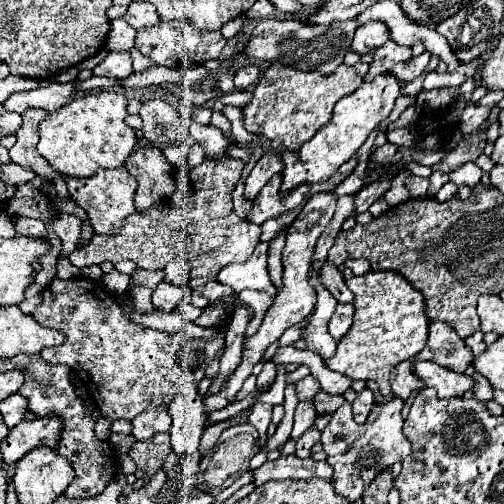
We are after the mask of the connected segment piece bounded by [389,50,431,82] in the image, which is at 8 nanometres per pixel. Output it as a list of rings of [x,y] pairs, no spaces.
[[[425,50],[421,56],[411,58],[411,60],[407,60],[407,62],[401,62],[401,64],[393,66],[393,68],[389,70],[389,74],[397,76],[397,80],[409,82],[409,80],[413,80],[415,76],[419,76],[419,74],[425,70],[425,66],[429,64],[429,58],[431,58],[431,54]]]

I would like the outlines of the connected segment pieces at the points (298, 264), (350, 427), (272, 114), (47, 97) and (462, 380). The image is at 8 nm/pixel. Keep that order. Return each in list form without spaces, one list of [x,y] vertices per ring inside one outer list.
[[[319,192],[319,194],[313,194],[303,210],[299,212],[299,216],[289,224],[289,228],[285,230],[285,250],[283,250],[283,288],[277,292],[271,308],[267,310],[265,318],[263,318],[263,324],[259,328],[259,332],[251,338],[247,338],[245,346],[243,346],[243,360],[241,364],[237,366],[237,370],[229,376],[225,388],[213,396],[213,398],[207,398],[205,400],[205,414],[213,412],[213,410],[219,410],[219,408],[225,408],[227,404],[233,402],[233,396],[241,390],[245,378],[251,374],[253,366],[261,360],[263,352],[267,350],[267,346],[275,340],[279,340],[279,336],[299,324],[305,316],[309,316],[313,312],[313,304],[315,304],[315,290],[309,286],[307,282],[307,274],[309,274],[309,264],[311,264],[311,256],[313,256],[313,248],[315,248],[315,242],[317,242],[317,236],[323,232],[323,228],[329,224],[329,220],[333,218],[335,214],[335,206],[337,206],[337,194],[335,192]]]
[[[393,398],[389,402],[375,402],[365,424],[355,424],[347,402],[335,410],[333,420],[321,432],[321,444],[327,452],[327,462],[333,468],[333,488],[337,494],[345,496],[349,502],[355,502],[363,496],[365,488],[373,482],[377,474],[389,470],[395,462],[401,462],[411,452],[411,442],[403,434],[403,400]]]
[[[357,62],[355,66],[339,66],[333,74],[317,74],[317,72],[301,72],[291,70],[283,64],[269,66],[259,82],[253,88],[253,102],[243,108],[243,124],[249,132],[263,134],[271,140],[269,152],[257,160],[251,174],[245,180],[245,198],[255,200],[257,192],[267,184],[267,180],[285,168],[283,152],[297,152],[303,142],[315,136],[319,128],[323,128],[331,120],[333,106],[339,98],[351,94],[363,82],[369,64]]]
[[[75,80],[71,82],[51,82],[45,88],[37,88],[31,92],[19,92],[9,96],[3,104],[7,110],[11,112],[19,112],[23,114],[27,108],[43,108],[47,112],[53,112],[57,108],[61,108],[63,104],[67,104],[71,98],[75,98],[77,90],[75,90]]]
[[[415,362],[413,372],[425,382],[425,386],[431,386],[437,390],[437,396],[441,398],[453,398],[463,396],[465,392],[473,390],[475,380],[467,374],[459,374],[451,368],[439,366],[435,362]]]

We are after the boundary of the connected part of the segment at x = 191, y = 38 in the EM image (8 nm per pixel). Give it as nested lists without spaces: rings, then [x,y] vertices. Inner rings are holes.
[[[169,20],[169,22],[159,22],[151,28],[141,28],[137,30],[135,36],[135,48],[151,58],[157,66],[165,68],[187,68],[187,66],[197,66],[205,64],[207,60],[215,60],[221,56],[227,40],[223,38],[221,32],[209,32],[209,30],[197,30],[193,28],[187,20]]]

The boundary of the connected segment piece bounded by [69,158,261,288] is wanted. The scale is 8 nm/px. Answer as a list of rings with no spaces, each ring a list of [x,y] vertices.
[[[223,158],[219,162],[205,160],[201,166],[189,170],[183,164],[177,168],[175,194],[161,204],[153,206],[145,214],[133,214],[125,218],[119,234],[93,234],[89,246],[75,250],[69,260],[71,264],[83,268],[101,264],[105,260],[133,260],[145,270],[163,270],[169,260],[185,258],[191,264],[191,288],[217,278],[217,272],[233,262],[245,262],[255,244],[259,242],[261,228],[253,222],[241,220],[233,212],[231,194],[239,176],[243,172],[243,162],[237,158]]]

